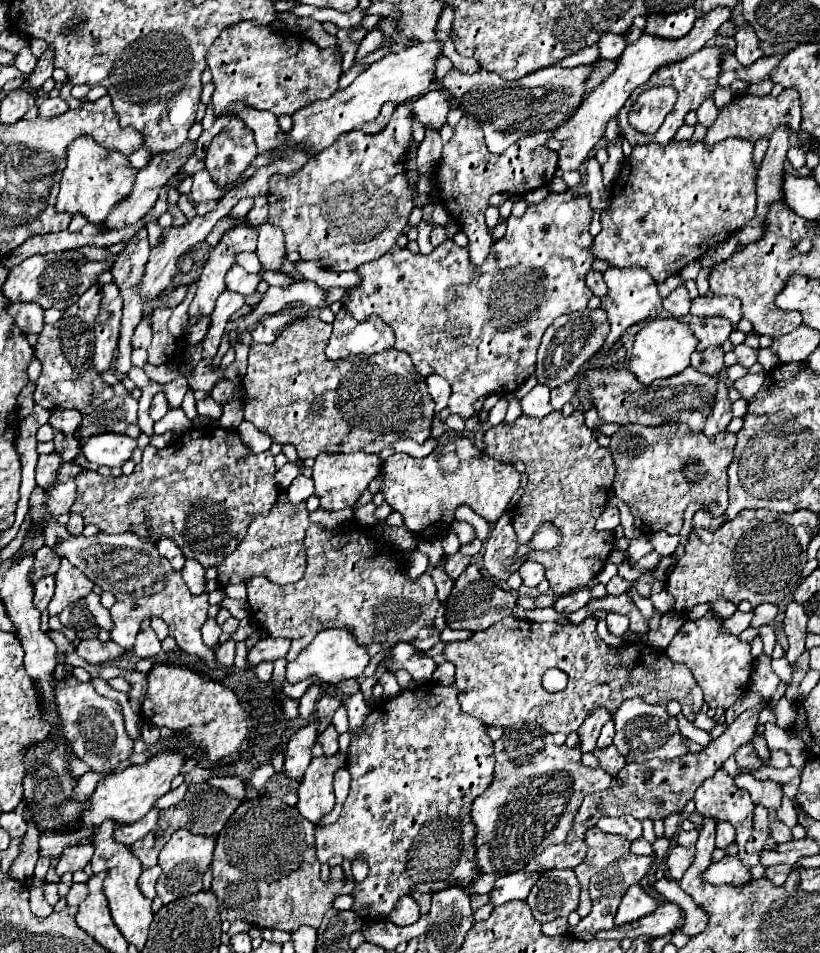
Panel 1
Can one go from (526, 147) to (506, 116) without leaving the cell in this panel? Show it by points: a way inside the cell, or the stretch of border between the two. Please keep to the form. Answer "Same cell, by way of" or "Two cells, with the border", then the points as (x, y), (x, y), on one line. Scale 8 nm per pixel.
Two cells, with the border (466, 115), (477, 119), (481, 123), (489, 152), (498, 155), (502, 154), (511, 144), (514, 144), (521, 138), (532, 136), (537, 132), (554, 129)

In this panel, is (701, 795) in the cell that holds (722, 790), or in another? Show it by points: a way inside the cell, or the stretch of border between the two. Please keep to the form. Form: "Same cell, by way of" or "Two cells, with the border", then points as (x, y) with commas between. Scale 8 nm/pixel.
Same cell, by way of (715, 798)

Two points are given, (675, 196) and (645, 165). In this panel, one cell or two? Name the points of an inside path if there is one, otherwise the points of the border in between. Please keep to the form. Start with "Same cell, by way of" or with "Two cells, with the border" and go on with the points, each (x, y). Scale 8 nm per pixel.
Same cell, by way of (646, 165)

